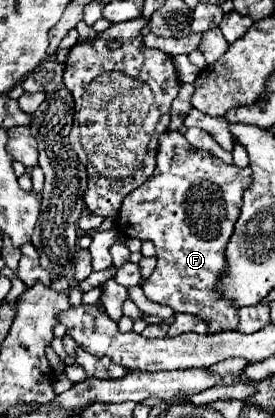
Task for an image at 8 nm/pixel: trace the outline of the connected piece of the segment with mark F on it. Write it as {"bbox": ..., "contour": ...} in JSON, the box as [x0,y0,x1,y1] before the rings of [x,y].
{"bbox":[115,131,249,333],"contour":[[[179,131],[161,135],[153,175],[123,199],[115,225],[123,237],[149,239],[157,249],[157,267],[141,283],[149,301],[169,305],[175,313],[201,315],[213,321],[213,333],[237,329],[237,305],[221,301],[213,289],[225,267],[225,245],[239,219],[243,193],[249,185],[249,165],[241,169],[193,149]]]}

